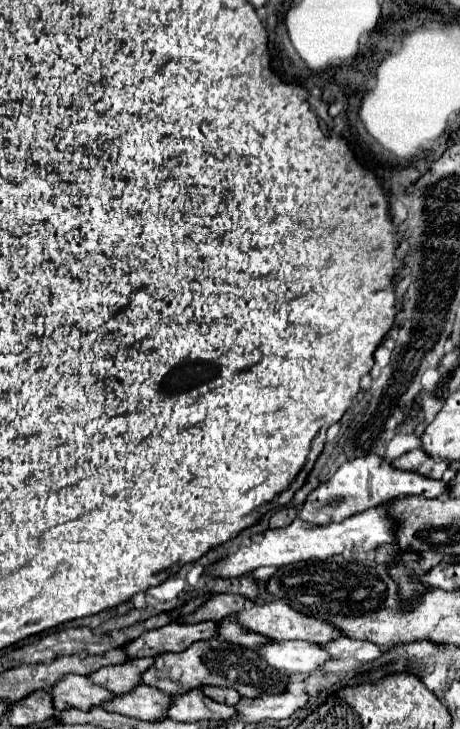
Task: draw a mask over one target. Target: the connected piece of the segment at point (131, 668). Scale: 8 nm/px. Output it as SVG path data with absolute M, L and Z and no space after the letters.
M139 658L121 666L103 666L101 670L97 670L97 674L91 674L89 678L99 686L105 686L113 694L127 694L141 684L141 674L151 666L153 658Z

